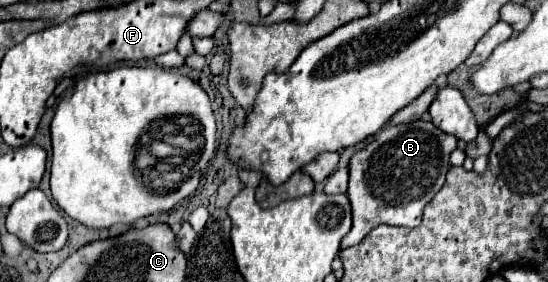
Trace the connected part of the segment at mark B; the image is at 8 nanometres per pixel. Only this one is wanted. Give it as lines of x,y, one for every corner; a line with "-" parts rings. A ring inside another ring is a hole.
414,121
408,125
386,125
376,139
350,159
348,199
352,203
352,229
344,237
342,247
360,243
378,225
418,227
428,201
444,185
450,169
450,153
458,139
440,131
430,121

